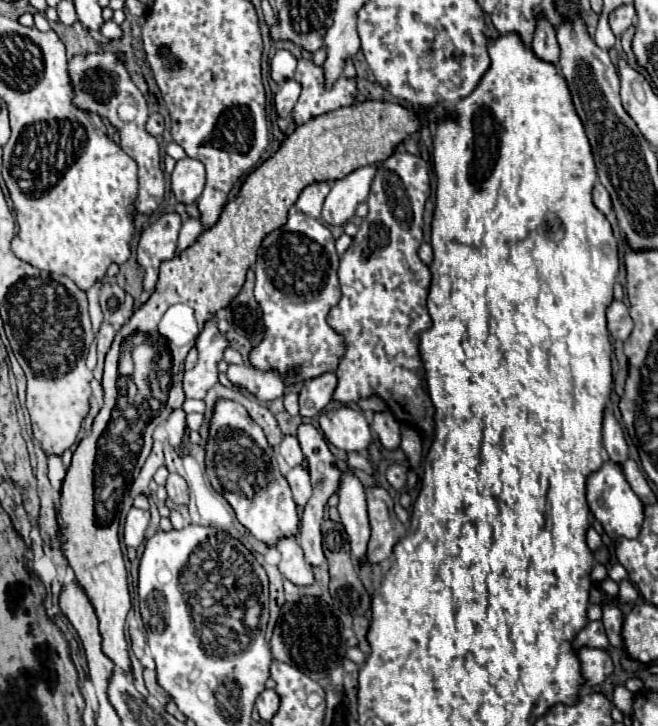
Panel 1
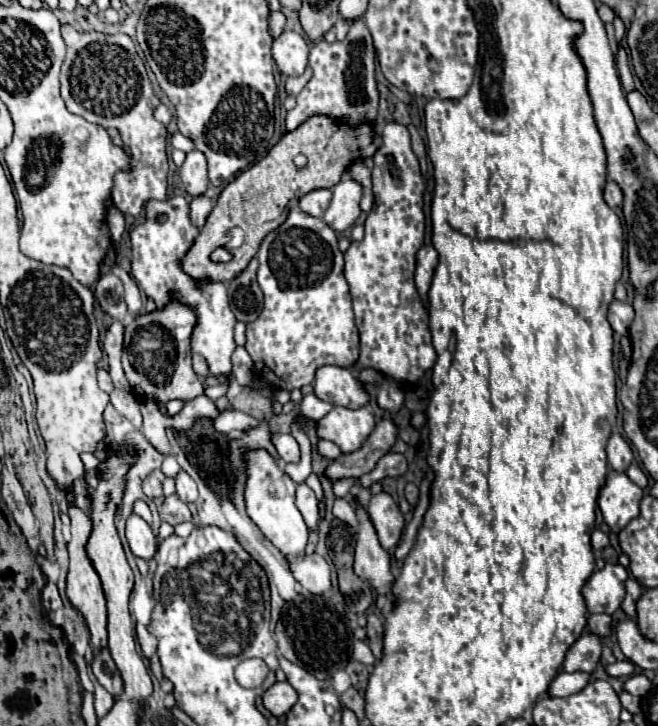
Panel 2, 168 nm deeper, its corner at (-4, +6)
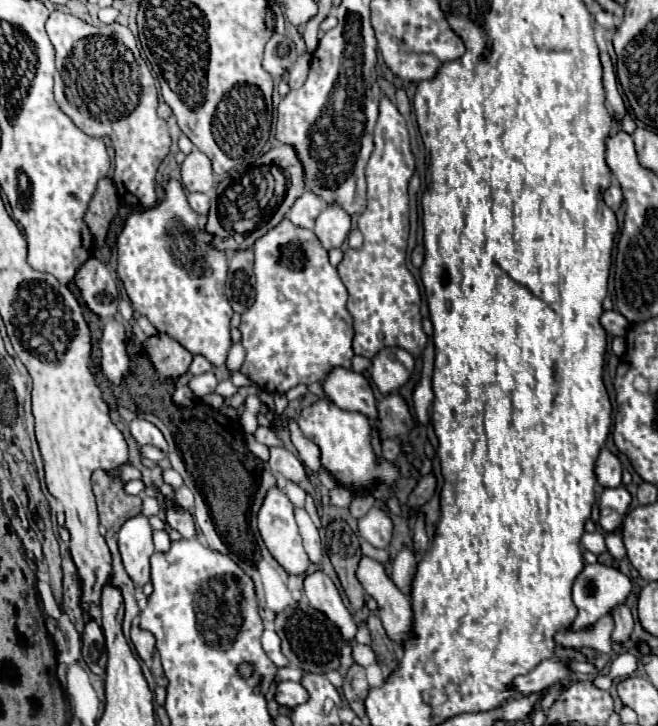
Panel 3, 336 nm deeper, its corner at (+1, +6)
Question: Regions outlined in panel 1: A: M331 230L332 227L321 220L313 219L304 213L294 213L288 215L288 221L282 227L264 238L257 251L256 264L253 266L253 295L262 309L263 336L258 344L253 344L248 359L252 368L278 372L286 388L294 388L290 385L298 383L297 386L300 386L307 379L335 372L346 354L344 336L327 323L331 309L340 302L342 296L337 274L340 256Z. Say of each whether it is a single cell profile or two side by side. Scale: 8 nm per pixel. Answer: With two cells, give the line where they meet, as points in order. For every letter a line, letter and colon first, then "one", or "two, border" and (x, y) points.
A: one

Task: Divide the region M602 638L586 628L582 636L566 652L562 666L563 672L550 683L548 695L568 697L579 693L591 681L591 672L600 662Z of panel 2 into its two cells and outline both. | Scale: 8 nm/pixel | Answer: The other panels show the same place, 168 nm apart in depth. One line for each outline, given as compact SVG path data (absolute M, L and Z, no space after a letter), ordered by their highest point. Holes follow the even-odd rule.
M586 628L566 652L563 672L594 672L602 655L602 638Z
M585 671L560 672L550 683L548 695L554 697L568 697L579 693L591 681L591 673Z

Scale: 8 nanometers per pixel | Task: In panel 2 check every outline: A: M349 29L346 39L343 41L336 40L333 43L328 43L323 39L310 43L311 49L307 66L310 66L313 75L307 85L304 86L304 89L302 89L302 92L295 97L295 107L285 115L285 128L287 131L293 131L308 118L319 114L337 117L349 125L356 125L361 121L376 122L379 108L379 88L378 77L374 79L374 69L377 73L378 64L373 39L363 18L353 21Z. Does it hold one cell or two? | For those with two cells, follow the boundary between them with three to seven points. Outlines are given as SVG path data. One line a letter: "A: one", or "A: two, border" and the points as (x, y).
A: one

